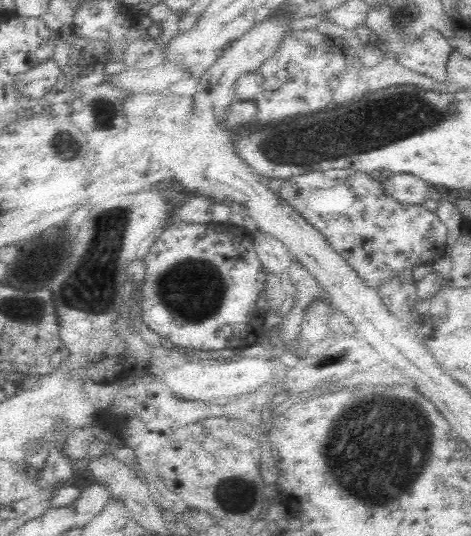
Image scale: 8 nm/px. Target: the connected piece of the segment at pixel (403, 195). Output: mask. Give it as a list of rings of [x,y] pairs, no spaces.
[[[388,174],[386,178],[388,180],[381,180],[382,185],[398,202],[417,205],[441,204],[439,193],[421,178],[412,174]]]

